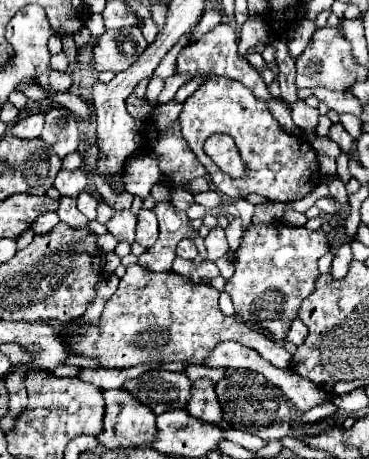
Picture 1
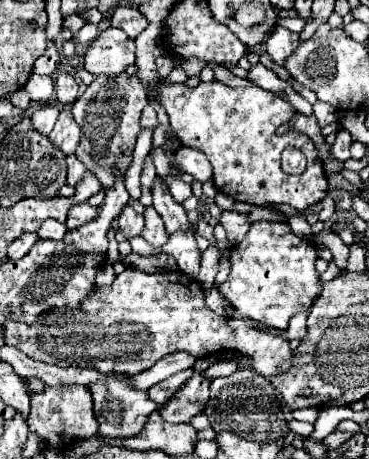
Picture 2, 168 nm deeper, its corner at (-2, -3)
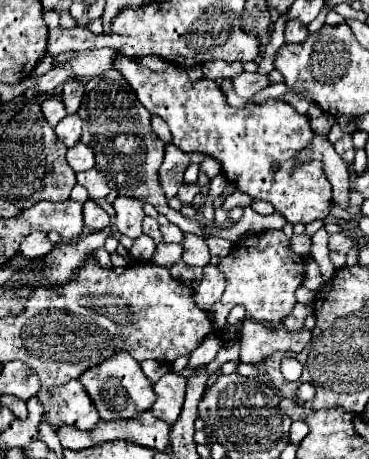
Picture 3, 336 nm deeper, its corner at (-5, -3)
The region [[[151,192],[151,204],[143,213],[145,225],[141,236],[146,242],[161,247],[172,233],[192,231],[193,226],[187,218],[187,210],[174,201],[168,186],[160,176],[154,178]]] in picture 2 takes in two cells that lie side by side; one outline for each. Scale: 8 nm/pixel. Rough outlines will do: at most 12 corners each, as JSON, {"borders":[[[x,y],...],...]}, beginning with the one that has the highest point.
{"borders":[[[160,176],[149,200],[168,235],[192,231],[187,210],[174,201]],[[152,204],[146,207],[142,238],[153,246],[169,240],[163,219]]]}

